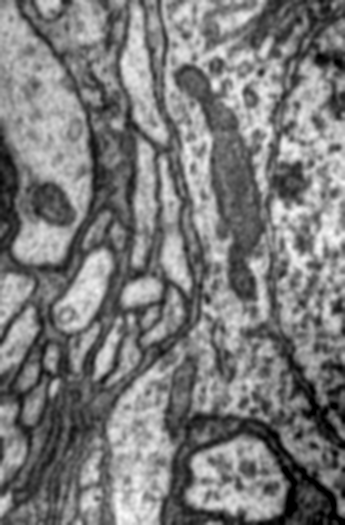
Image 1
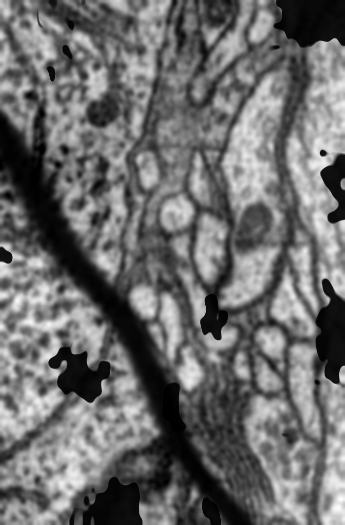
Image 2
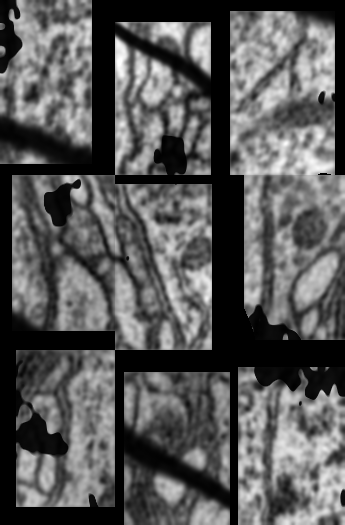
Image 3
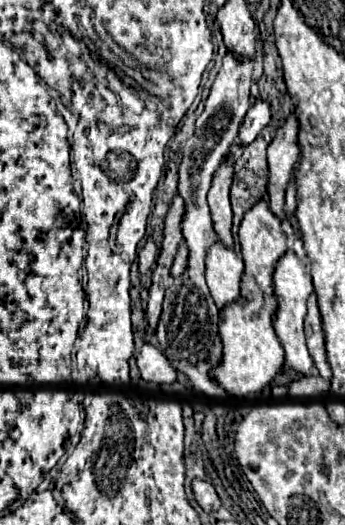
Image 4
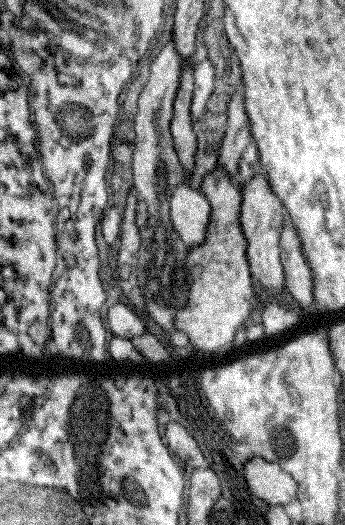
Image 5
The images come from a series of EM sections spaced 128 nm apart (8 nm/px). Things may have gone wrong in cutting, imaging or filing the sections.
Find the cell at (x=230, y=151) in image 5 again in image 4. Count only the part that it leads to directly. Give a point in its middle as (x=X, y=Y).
(x=284, y=151)

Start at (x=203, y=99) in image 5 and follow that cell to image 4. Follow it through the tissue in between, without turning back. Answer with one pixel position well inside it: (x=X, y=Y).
(x=257, y=118)

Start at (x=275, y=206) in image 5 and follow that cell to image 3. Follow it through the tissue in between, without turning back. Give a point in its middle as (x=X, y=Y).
(x=156, y=90)

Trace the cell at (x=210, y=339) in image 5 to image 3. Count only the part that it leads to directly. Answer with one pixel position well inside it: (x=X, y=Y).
(x=82, y=318)

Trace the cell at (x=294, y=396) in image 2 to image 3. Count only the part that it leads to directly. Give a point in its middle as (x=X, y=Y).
(x=149, y=126)

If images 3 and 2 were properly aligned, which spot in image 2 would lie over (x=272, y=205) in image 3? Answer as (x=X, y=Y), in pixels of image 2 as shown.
(x=320, y=454)

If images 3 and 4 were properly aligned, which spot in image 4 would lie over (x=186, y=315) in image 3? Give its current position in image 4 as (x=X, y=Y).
(x=136, y=225)

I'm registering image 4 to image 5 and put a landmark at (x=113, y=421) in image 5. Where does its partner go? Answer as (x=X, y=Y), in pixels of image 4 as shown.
(x=133, y=477)

